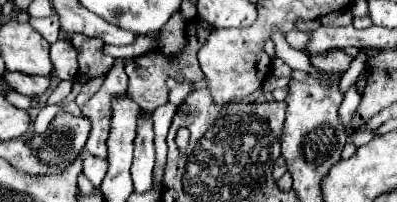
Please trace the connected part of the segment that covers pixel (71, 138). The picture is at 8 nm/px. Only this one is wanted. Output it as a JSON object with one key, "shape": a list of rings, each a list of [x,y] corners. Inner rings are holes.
{"shape":[[[61,108],[51,120],[47,132],[33,134],[27,142],[41,164],[53,172],[63,172],[83,152],[87,136],[89,120],[85,116],[73,116]]]}

